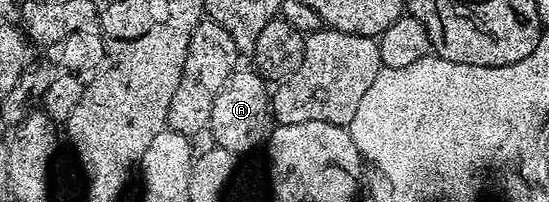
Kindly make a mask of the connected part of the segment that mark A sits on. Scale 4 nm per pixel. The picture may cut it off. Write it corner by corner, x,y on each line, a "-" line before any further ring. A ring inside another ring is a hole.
234,70
215,97
207,130
216,146
246,153
252,147
260,148
271,131
271,95
268,90
265,92
267,83
256,70
241,70

